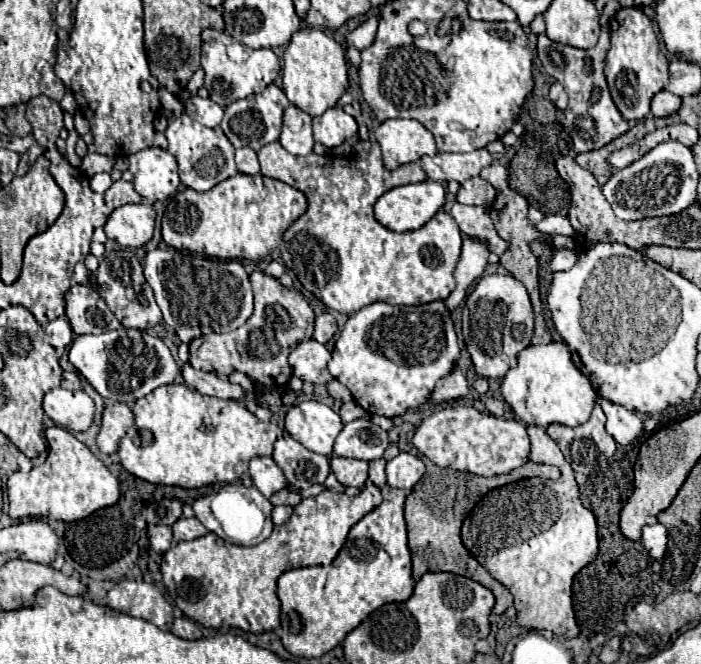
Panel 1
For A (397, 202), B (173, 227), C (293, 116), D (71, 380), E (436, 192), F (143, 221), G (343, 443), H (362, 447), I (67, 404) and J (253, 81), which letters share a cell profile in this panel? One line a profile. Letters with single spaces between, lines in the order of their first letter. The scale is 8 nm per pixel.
A E
B
C
D
F
G H
I
J

